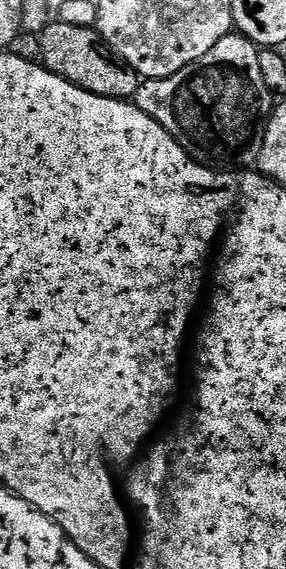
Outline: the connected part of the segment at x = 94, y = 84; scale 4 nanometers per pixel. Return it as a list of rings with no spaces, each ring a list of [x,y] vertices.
[[[52,21],[39,38],[40,56],[38,59],[50,73],[102,97],[128,101],[137,94],[137,76],[123,63],[113,58],[104,40],[100,38],[100,34],[91,26],[79,27]]]

